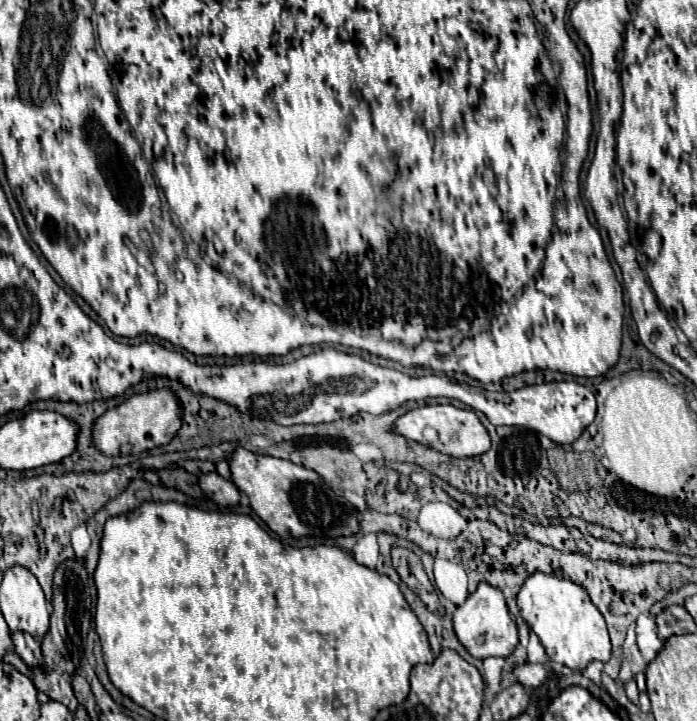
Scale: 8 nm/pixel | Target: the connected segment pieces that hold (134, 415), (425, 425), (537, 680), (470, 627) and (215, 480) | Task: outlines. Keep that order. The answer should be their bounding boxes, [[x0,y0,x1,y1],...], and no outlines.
[[92,388,182,456],[392,404,490,458],[514,662,548,688],[454,582,518,660],[200,472,240,508]]

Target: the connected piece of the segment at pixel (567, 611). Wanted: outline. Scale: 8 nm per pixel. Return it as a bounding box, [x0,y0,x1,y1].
[518,572,612,672]

